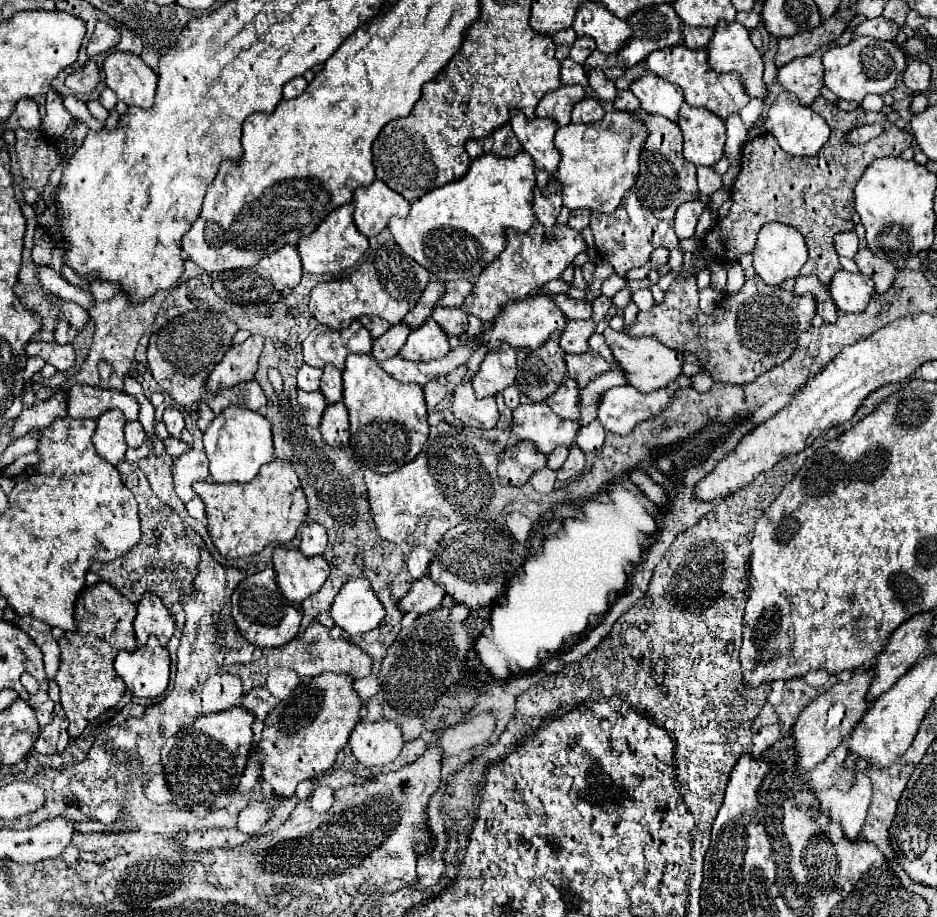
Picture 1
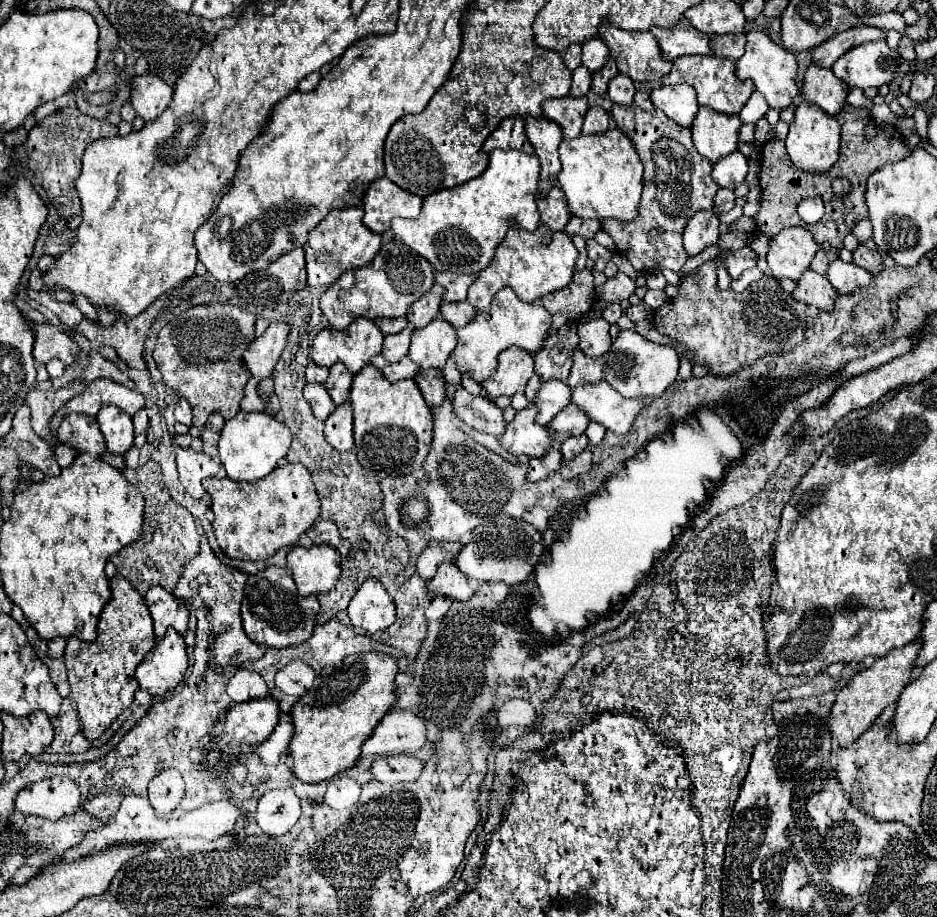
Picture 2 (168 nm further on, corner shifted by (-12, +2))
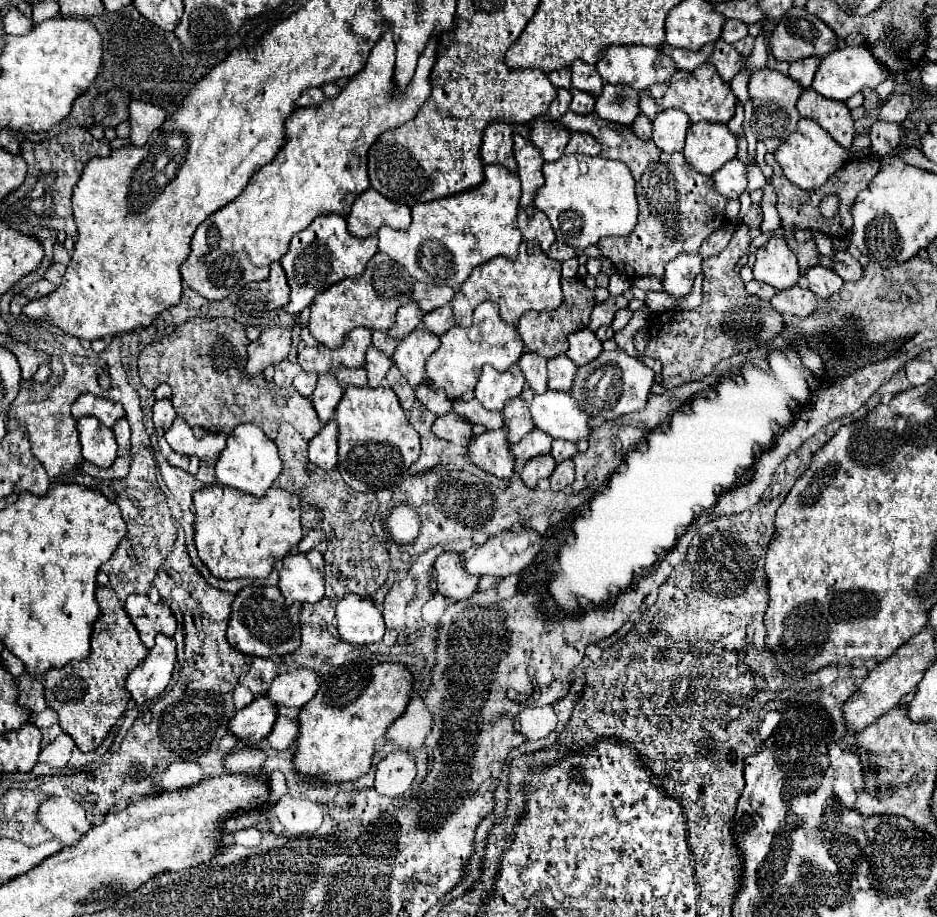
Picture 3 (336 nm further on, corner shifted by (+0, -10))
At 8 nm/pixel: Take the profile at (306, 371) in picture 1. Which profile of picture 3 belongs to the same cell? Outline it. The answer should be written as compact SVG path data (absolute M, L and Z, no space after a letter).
M301 371L301 373L295 377L295 381L293 381L293 387L295 387L295 389L297 389L297 391L303 395L303 397L311 397L311 395L313 395L313 391L315 391L317 379L319 379L319 375Z

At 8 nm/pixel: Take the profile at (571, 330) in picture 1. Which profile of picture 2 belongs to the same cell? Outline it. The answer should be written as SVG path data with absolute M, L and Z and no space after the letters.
M593 319L585 325L577 327L579 335L579 349L589 355L589 357L599 357L605 355L611 347L611 337L609 337L609 323L605 319Z

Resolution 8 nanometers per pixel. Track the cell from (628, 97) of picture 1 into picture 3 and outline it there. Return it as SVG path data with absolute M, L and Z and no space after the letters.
M643 113L635 119L633 125L635 125L635 127L633 127L635 135L639 135L641 139L651 139L651 121L649 121Z

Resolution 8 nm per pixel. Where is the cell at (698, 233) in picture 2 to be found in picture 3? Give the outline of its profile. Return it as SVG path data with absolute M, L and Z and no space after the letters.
M681 253L665 267L665 275L661 281L663 291L669 293L673 299L681 299L691 291L693 279L699 273L701 273L701 257Z

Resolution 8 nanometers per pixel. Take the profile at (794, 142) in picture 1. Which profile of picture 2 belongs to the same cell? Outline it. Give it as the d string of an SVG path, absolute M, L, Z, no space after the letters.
M801 103L795 109L795 117L789 125L789 135L785 139L787 143L787 153L791 157L791 161L805 171L829 171L831 165L837 161L839 157L839 141L841 141L841 127L837 123L835 117L823 113L819 107L811 105L811 103Z

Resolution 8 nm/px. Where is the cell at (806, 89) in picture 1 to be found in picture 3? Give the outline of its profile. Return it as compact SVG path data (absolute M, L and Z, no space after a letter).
M807 89L797 101L797 109L801 117L817 121L845 149L851 149L855 139L855 127L851 113L843 101L831 101L817 95L813 89Z

